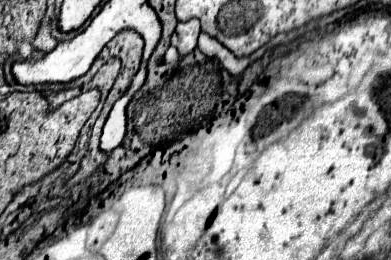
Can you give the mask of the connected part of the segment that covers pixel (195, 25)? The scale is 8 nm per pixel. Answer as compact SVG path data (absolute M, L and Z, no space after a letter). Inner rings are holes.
M191 18L187 22L179 22L173 36L171 36L171 44L179 50L179 56L187 56L189 52L195 50L197 46L197 36L199 36L201 28L199 28L199 20Z

